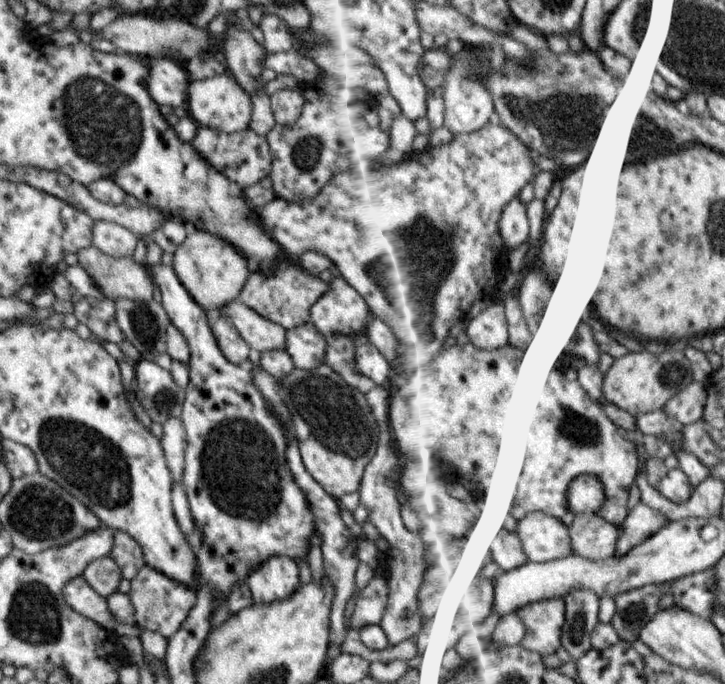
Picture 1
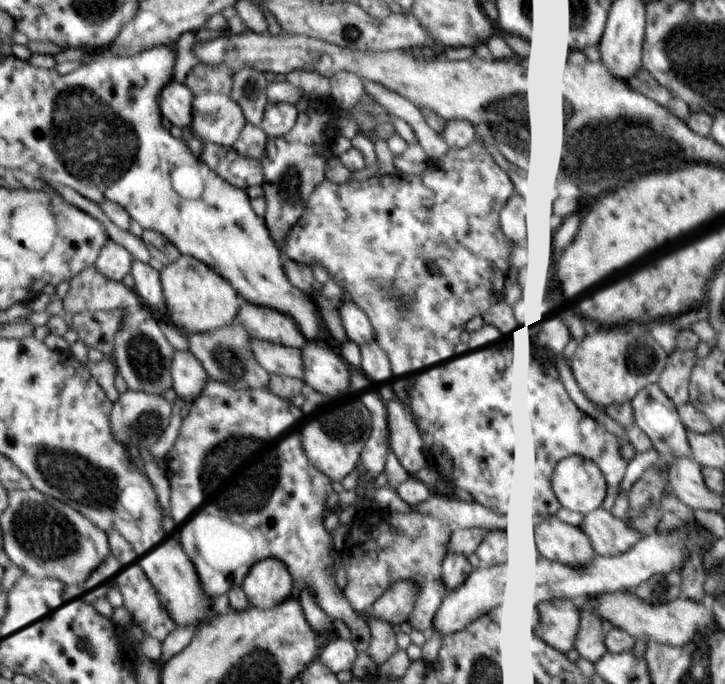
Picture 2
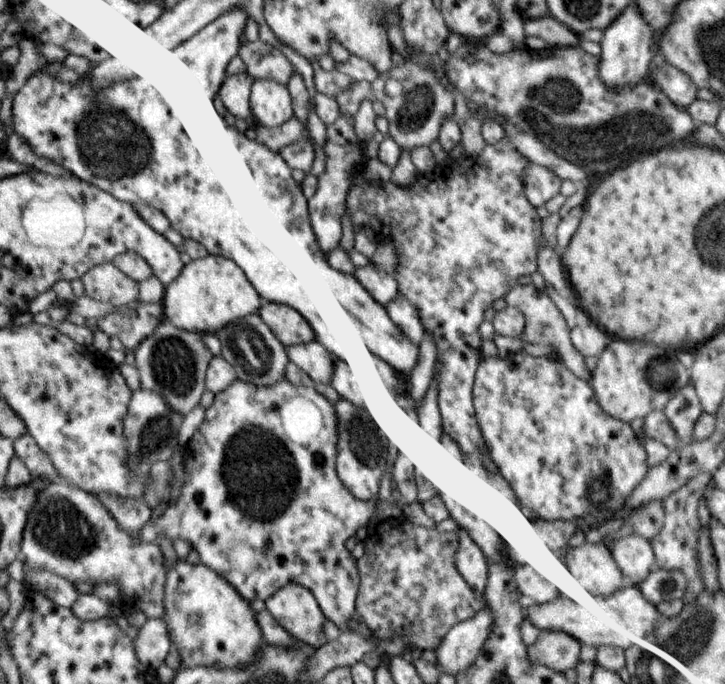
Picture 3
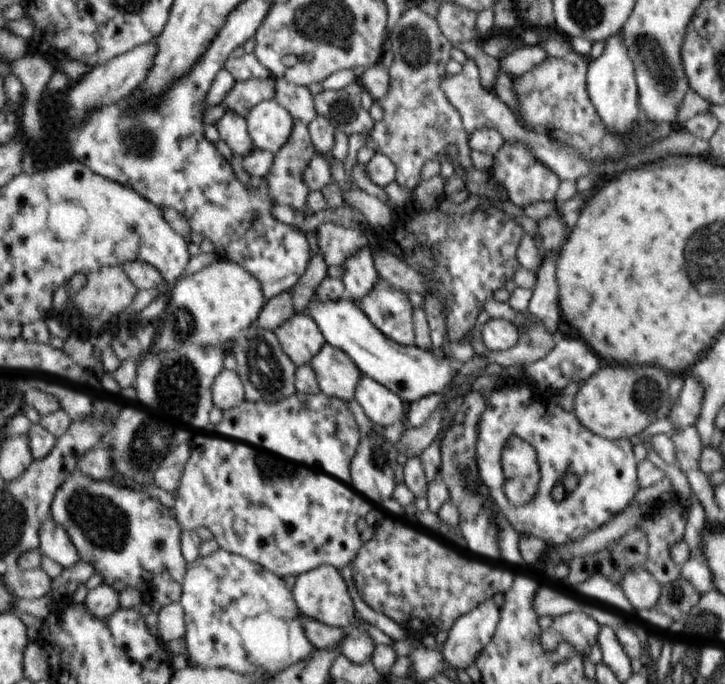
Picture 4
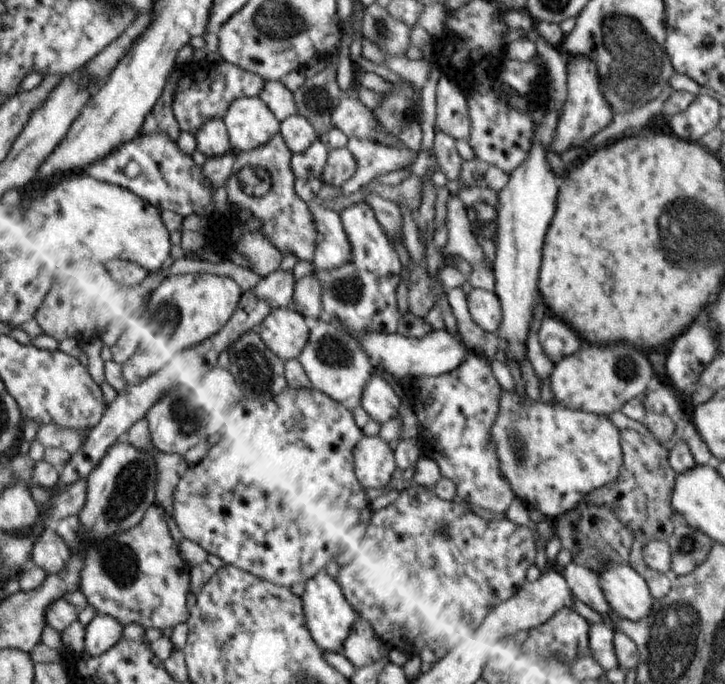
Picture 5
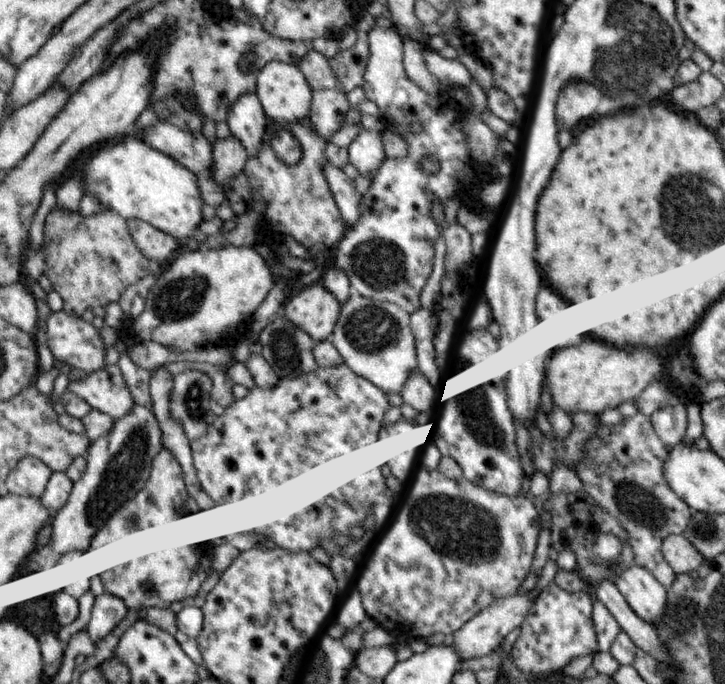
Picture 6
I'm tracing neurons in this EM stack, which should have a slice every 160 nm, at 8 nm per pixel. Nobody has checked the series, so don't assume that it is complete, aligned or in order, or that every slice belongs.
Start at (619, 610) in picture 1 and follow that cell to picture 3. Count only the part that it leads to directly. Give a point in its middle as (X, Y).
(661, 586)

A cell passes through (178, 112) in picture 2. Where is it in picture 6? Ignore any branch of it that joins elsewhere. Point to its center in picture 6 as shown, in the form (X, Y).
(249, 122)

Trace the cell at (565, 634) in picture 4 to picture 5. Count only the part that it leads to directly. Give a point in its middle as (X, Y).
(566, 635)

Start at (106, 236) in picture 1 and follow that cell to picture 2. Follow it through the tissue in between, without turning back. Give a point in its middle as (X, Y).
(114, 261)

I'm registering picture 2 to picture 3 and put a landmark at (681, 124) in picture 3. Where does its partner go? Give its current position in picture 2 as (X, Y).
(682, 144)

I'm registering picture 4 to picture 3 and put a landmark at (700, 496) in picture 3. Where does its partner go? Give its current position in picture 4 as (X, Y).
(690, 511)

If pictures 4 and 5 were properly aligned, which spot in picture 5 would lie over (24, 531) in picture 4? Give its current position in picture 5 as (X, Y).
(17, 560)

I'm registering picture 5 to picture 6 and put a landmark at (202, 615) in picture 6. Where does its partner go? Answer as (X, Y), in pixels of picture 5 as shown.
(195, 641)

